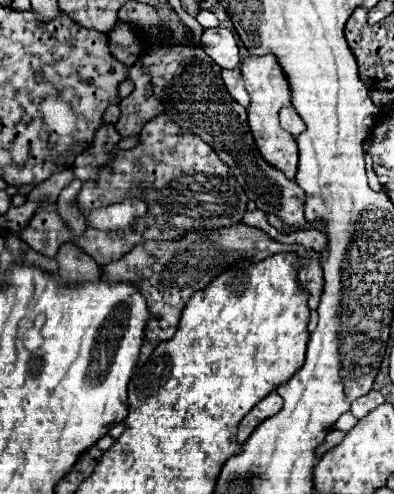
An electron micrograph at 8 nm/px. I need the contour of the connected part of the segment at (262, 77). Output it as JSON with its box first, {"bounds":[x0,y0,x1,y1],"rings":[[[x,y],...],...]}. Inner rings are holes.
{"bounds":[240,53,298,179],"rings":[[[266,53],[266,55],[260,55],[260,57],[258,55],[248,55],[240,65],[240,73],[244,77],[246,91],[250,95],[248,125],[250,125],[250,131],[254,135],[256,147],[260,149],[264,159],[268,159],[268,163],[272,163],[276,169],[284,171],[284,175],[288,179],[294,179],[296,169],[298,169],[298,145],[296,145],[296,139],[292,135],[288,135],[288,131],[284,131],[278,123],[278,111],[282,107],[292,105],[290,83],[288,83],[288,77],[284,75],[284,69],[280,67],[276,55]]]}

